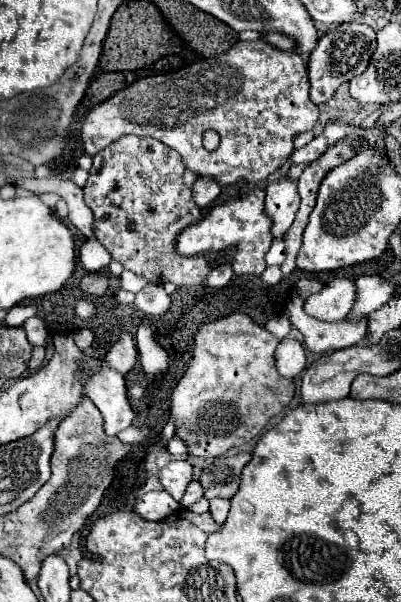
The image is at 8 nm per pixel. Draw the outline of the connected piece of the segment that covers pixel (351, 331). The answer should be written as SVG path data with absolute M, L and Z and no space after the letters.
M292 297L286 309L290 313L290 323L304 335L304 343L312 353L322 353L322 351L332 353L344 347L352 347L364 339L366 325L368 325L366 317L358 321L342 319L336 323L326 323L326 321L308 317L302 305L304 305L302 297Z

